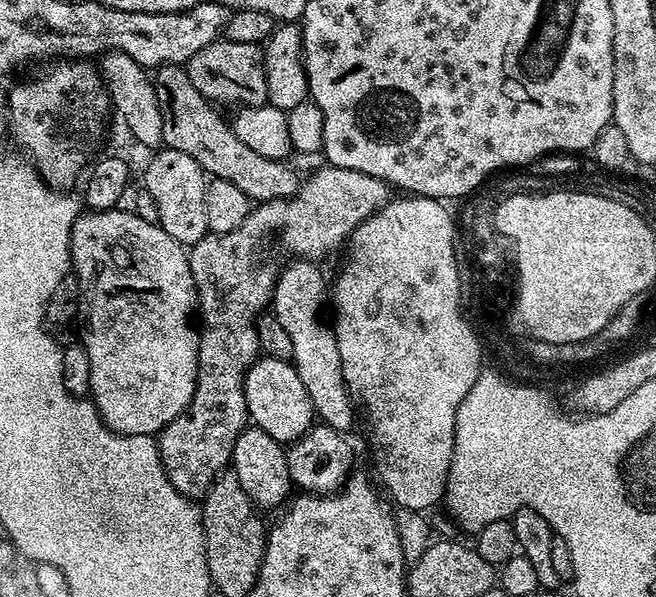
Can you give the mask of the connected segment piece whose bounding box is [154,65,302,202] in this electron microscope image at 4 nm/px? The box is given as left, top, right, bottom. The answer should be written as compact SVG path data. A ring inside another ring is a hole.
M164 65L157 71L154 78L156 93L158 94L159 106L163 116L163 145L182 151L182 153L190 154L192 158L200 166L204 172L217 180L229 180L234 182L234 186L238 186L238 190L242 190L242 194L246 194L248 199L253 202L263 202L266 200L285 200L295 195L301 186L301 177L296 177L296 172L291 168L291 163L283 160L271 160L270 158L262 158L262 154L250 150L250 146L245 146L238 139L238 134L234 134L231 123L216 112L218 111L208 101L200 91L194 87L194 82L190 81L188 71L181 65Z

